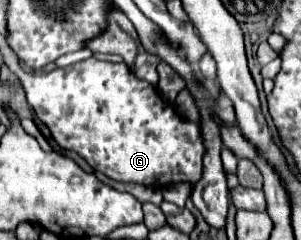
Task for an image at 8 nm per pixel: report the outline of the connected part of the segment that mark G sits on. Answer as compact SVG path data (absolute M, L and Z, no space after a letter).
M90 57L64 69L54 69L42 75L22 73L28 103L34 107L36 117L50 129L54 141L68 151L78 153L86 163L114 181L140 183L146 187L164 187L170 183L196 183L202 173L204 145L196 123L182 121L174 107L160 97L152 85L132 77L132 71L124 63L110 63Z

